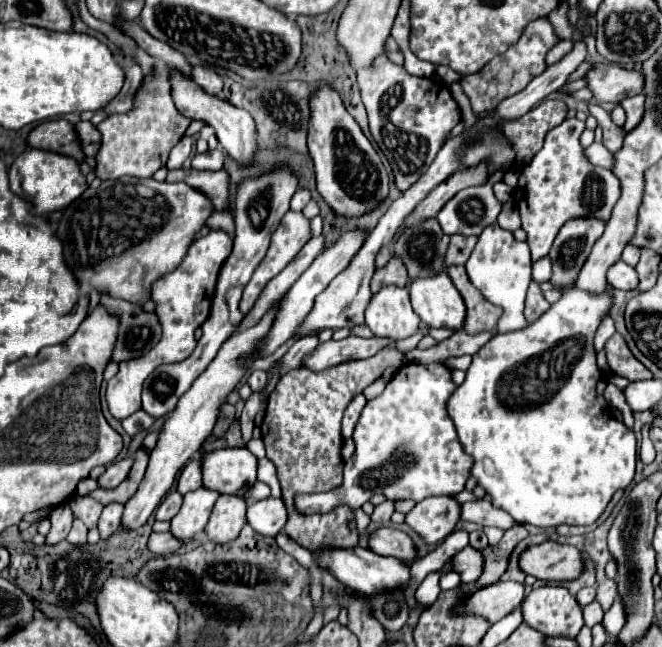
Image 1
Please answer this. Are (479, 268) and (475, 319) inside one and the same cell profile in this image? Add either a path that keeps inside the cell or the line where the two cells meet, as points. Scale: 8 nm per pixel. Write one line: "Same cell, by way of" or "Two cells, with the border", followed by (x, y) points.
Two cells, with the border (464, 265), (471, 283), (483, 294), (483, 297), (489, 303), (502, 307), (503, 314), (497, 325), (496, 332)

